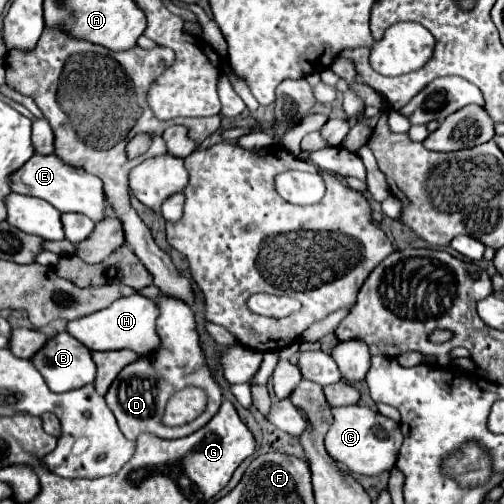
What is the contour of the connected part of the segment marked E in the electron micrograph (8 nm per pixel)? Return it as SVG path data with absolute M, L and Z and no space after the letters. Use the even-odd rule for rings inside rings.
M32 155L30 161L26 161L26 165L22 165L22 169L18 169L18 173L14 173L14 177L10 177L10 189L16 193L22 193L22 195L32 195L32 197L44 199L52 207L56 207L60 213L74 211L74 213L88 215L92 221L104 219L106 199L104 199L104 191L102 191L102 181L98 177L86 173L84 169L64 163L56 155Z

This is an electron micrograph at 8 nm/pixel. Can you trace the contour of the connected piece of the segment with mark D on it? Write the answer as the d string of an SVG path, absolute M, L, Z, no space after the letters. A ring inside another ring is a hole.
M164 293L154 297L154 303L160 309L160 315L156 321L156 333L160 337L160 347L142 355L138 361L126 365L126 369L122 369L122 373L118 373L118 377L112 381L112 385L106 393L106 403L108 403L110 411L114 413L120 431L124 433L126 439L132 439L132 441L142 433L190 435L190 433L198 431L200 427L204 427L216 415L220 401L222 401L220 387L214 383L214 379L204 363L204 355L202 355L198 333L196 333L194 313L188 307L188 303L182 303L176 297L166 297ZM184 387L200 387L206 391L206 397L208 397L206 411L202 415L198 415L194 421L190 421L188 425L168 427L162 423L166 403L168 403L170 395L174 395L176 391L180 391Z

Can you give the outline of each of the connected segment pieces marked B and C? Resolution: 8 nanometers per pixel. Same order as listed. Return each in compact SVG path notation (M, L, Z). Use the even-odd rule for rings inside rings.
M58 333L52 339L48 339L46 345L30 361L42 373L46 385L54 393L64 393L64 391L72 391L82 385L88 385L94 381L94 375L96 375L96 365L90 357L90 349L86 349L78 339L74 339L68 333Z
M362 405L334 407L332 417L334 421L324 439L330 457L334 457L336 461L344 463L350 471L360 475L380 475L396 463L398 449L402 445L402 431L398 423Z

